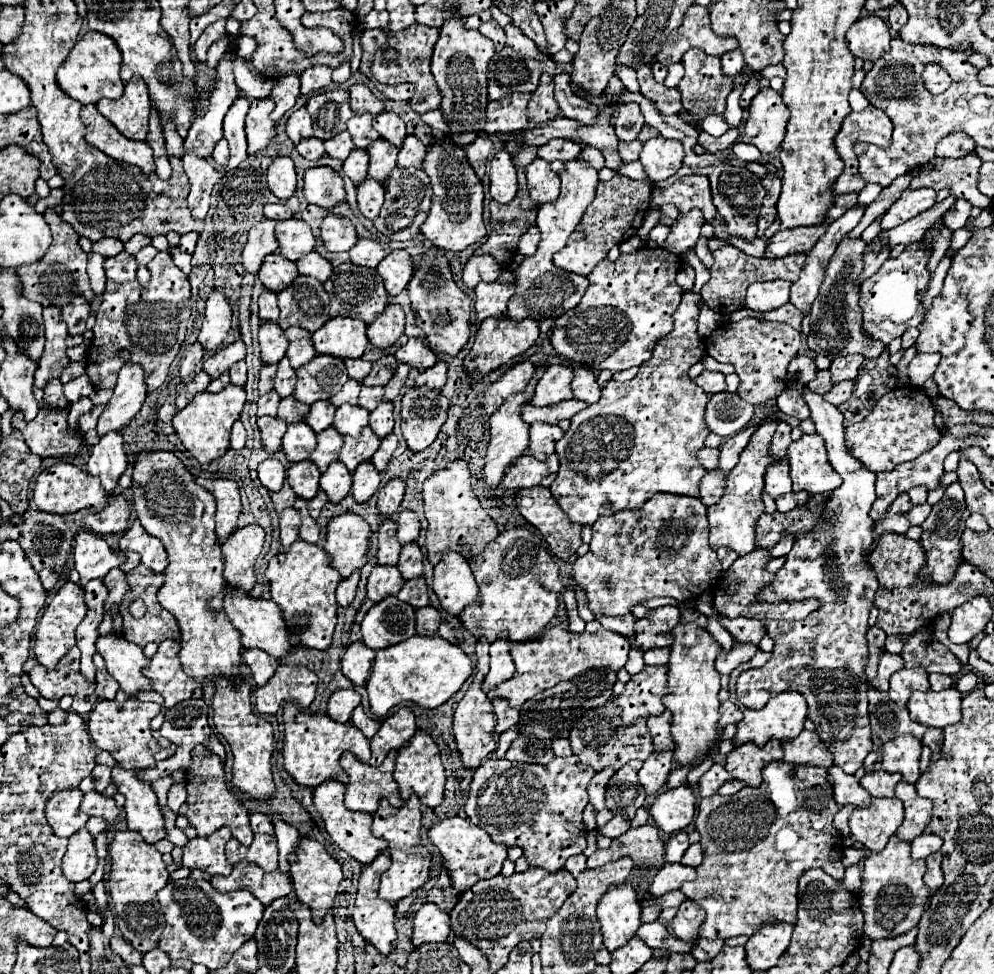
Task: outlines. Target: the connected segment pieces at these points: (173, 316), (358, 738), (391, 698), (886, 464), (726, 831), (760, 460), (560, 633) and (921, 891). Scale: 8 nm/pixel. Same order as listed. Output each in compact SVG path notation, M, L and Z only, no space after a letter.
M128 252L106 258L104 270L108 282L100 310L96 314L94 340L86 358L86 374L96 388L114 388L118 372L124 366L124 360L118 356L118 352L128 350L130 362L136 362L144 368L148 390L156 390L164 384L168 368L186 336L186 322L190 318L188 276L172 262L170 252L158 252L148 264L150 282L146 286L138 284L138 264Z
M294 704L284 706L282 722L284 722L284 748L282 748L284 768L300 786L316 788L318 784L328 782L328 780L338 780L338 782L346 784L348 776L344 774L344 770L338 764L338 760L344 752L352 752L354 756L358 756L360 762L370 760L368 740L352 724L338 724L338 722L330 720L328 716L302 714Z
M414 634L402 644L378 650L370 680L366 682L370 712L376 718L384 718L394 706L402 702L414 702L422 708L438 708L450 700L472 674L472 660L462 648L446 642L440 636Z
M894 388L862 420L846 428L846 446L870 472L888 472L898 464L914 460L938 444L942 432L934 426L934 406L920 388Z
M782 760L770 762L764 768L764 782L758 788L750 788L746 786L744 790L740 790L734 796L710 796L710 798L702 798L700 802L700 812L696 818L696 830L702 836L702 848L704 848L704 862L696 868L698 878L706 878L706 898L692 898L698 906L702 906L706 910L706 922L702 924L704 928L700 930L700 936L708 938L708 940L716 940L716 938L730 938L730 936L738 936L738 934L746 934L752 936L752 932L758 932L760 926L770 924L770 922L788 922L788 924L796 924L796 886L798 886L798 878L802 876L802 872L806 872L808 868L822 868L824 872L828 872L834 880L842 880L844 878L844 866L840 864L842 858L842 838L838 838L838 830L832 824L832 818L836 816L836 812L840 810L830 808L830 798L832 798L832 786L826 780L826 770L818 768L818 766L798 766L798 764L786 764Z
M764 420L758 426L758 430L750 438L748 446L740 454L738 464L728 474L728 484L726 484L724 496L720 498L718 504L708 508L710 546L714 550L726 546L726 548L732 548L740 556L754 550L754 546L756 546L754 544L754 528L756 528L760 514L764 512L764 504L762 504L762 498L760 498L760 494L764 490L764 474L766 474L766 468L774 462L774 458L768 454L768 446L770 446L772 434L776 432L776 426L778 426L776 420Z
M560 626L544 630L536 640L522 642L522 644L512 644L512 660L516 664L516 672L510 680L502 682L492 696L506 696L510 698L510 706L520 706L526 700L534 698L538 692L548 690L550 686L556 686L562 680L570 680L576 674L598 668L598 666L608 666L612 670L620 670L630 652L630 642L626 636L618 632L610 632L606 628L600 628L598 632L582 632L582 634L572 634Z
M896 836L888 840L882 852L874 852L866 858L862 888L860 888L860 908L866 918L864 934L870 940L902 936L918 924L930 900L930 890L922 882L924 872L926 872L926 862L914 860L910 856L910 842L898 840Z

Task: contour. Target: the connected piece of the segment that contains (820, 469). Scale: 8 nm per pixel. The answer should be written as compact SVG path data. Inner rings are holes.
M818 434L802 436L788 446L790 476L794 492L806 490L808 494L832 492L840 486L840 476L830 466L824 440Z

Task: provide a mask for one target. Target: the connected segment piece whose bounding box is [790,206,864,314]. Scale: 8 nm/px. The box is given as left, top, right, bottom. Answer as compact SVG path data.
M854 206L844 216L830 222L826 234L822 234L816 246L808 252L800 278L798 282L792 284L792 292L790 292L790 302L804 314L808 314L814 298L818 296L818 288L824 280L824 272L826 272L826 264L830 262L830 256L834 254L842 236L848 234L860 222L862 214L864 214L864 206Z

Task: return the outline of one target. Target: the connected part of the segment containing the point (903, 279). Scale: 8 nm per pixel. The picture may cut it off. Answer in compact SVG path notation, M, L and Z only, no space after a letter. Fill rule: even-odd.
M918 240L906 246L898 258L888 258L874 276L862 282L862 298L860 298L860 308L864 310L862 328L868 336L872 336L874 340L882 340L884 344L890 344L894 338L902 336L910 326L918 326L920 320L924 320L926 310L922 308L920 316L918 306L930 282L930 272L926 268L928 258L930 256L922 252L922 240Z

